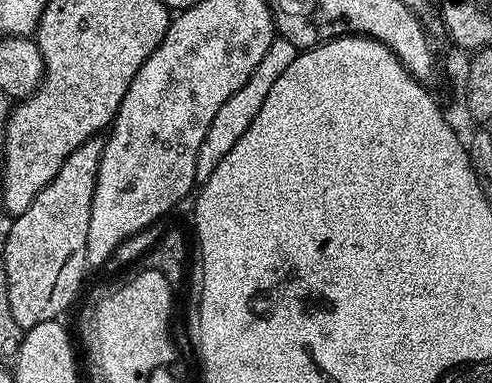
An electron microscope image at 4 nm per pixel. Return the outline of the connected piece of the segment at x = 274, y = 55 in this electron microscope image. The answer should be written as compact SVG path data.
M275 36L272 47L268 47L268 51L264 55L264 59L260 59L256 71L252 71L252 75L248 75L248 83L244 83L244 87L240 87L240 91L236 91L236 95L232 95L232 99L228 99L228 103L224 103L224 107L220 107L220 111L216 111L216 119L212 119L212 127L208 127L208 135L204 135L204 143L200 143L200 155L196 155L196 182L206 181L208 175L212 175L212 171L216 171L220 159L224 159L224 155L228 155L228 151L232 151L232 147L236 147L240 135L244 135L244 131L248 131L248 127L252 127L252 119L256 119L260 107L264 107L264 98L268 96L268 91L272 91L276 79L280 79L280 75L284 75L284 71L288 71L288 67L292 67L299 52L298 46L293 45L285 37Z

